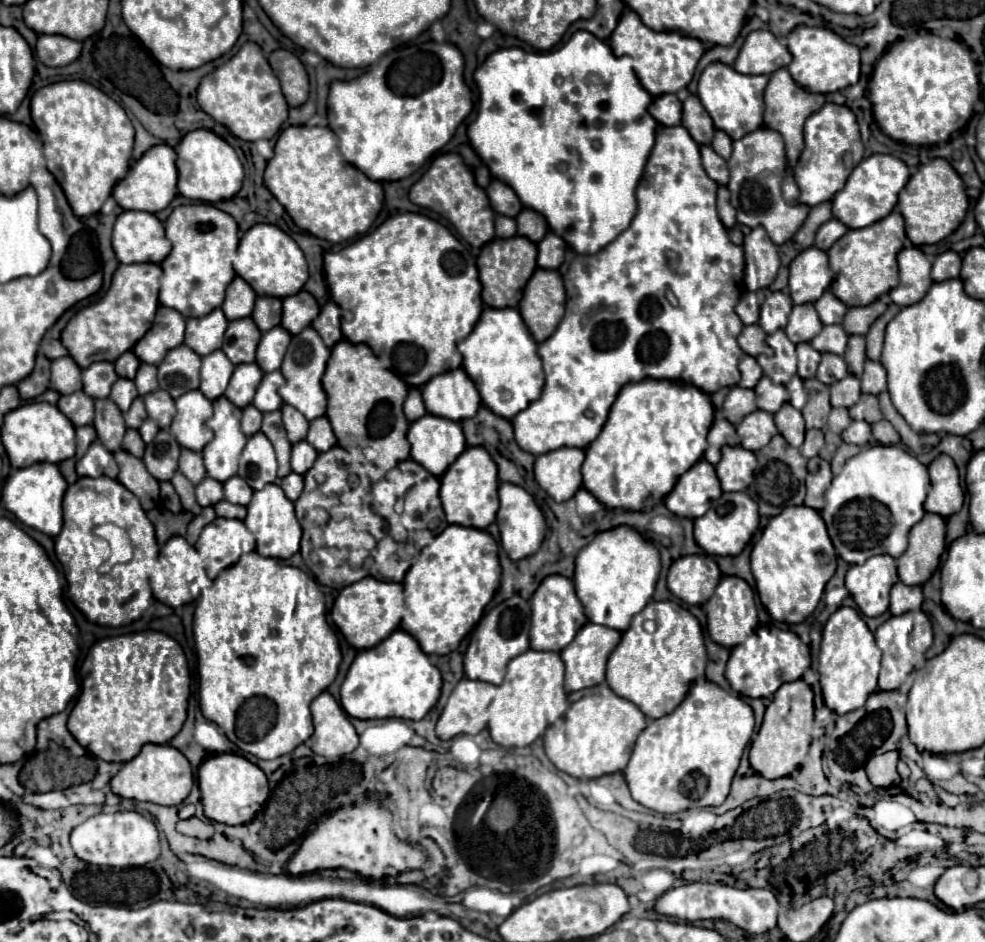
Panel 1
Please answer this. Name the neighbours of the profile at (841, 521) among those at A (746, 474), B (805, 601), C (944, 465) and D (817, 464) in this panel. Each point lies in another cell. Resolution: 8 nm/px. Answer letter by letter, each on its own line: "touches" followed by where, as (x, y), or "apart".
A: apart
B: touches (828, 534)
C: touches (928, 489)
D: touches (824, 492)

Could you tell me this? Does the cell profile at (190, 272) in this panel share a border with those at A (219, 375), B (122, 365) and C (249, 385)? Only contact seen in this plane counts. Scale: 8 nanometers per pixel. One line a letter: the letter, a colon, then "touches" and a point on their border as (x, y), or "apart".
A: apart
B: apart
C: apart

